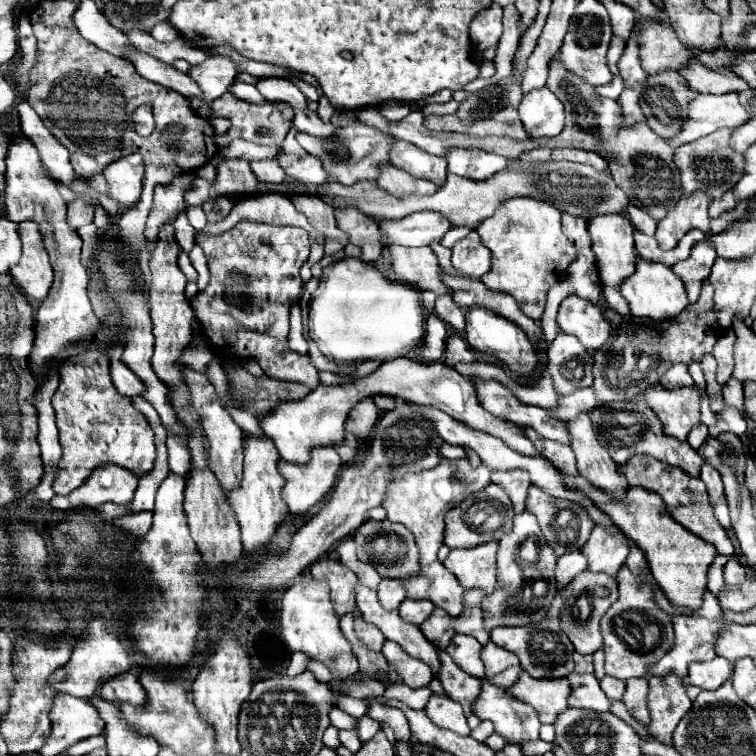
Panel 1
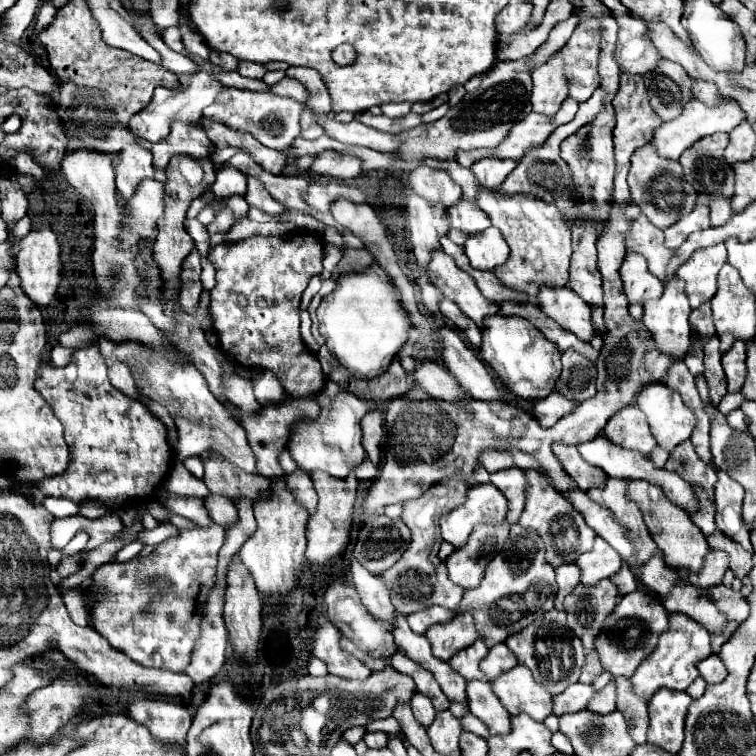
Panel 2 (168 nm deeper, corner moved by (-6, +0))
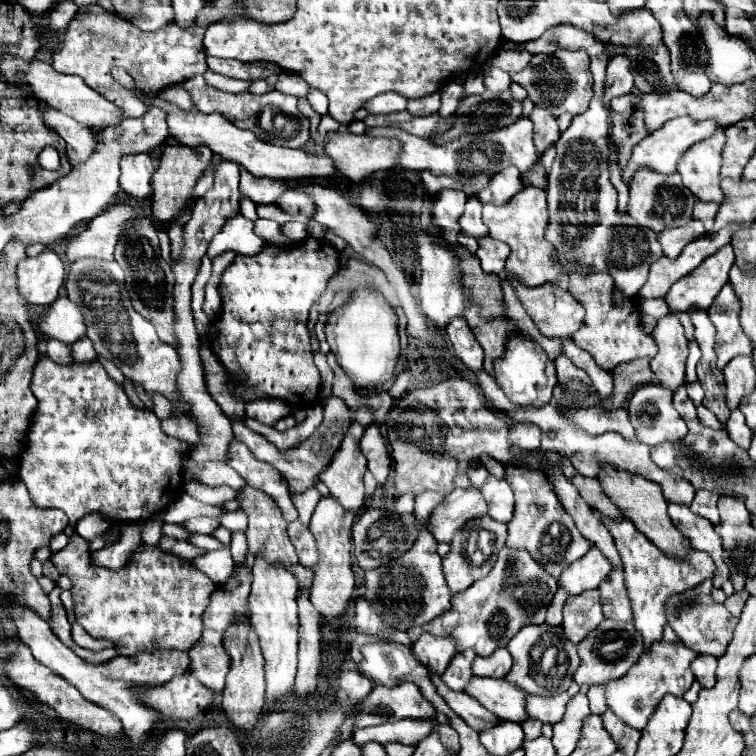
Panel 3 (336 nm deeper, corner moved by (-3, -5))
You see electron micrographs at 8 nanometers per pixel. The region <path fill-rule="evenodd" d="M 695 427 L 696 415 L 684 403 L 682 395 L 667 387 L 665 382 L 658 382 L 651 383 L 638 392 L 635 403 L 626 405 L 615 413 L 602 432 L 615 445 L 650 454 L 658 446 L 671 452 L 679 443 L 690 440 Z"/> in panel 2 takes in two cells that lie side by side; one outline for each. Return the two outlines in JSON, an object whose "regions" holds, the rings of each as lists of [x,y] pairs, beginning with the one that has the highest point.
{"regions":[[[[665,382],[651,383],[651,385],[644,387],[644,389],[638,392],[638,396],[635,398],[635,404],[646,415],[647,422],[657,440],[658,446],[665,449],[665,451],[671,452],[679,443],[690,440],[696,427],[696,415],[684,403],[682,395],[667,387]]],[[[635,403],[626,405],[615,413],[602,432],[607,440],[627,449],[650,454],[658,447],[646,415]]]]}

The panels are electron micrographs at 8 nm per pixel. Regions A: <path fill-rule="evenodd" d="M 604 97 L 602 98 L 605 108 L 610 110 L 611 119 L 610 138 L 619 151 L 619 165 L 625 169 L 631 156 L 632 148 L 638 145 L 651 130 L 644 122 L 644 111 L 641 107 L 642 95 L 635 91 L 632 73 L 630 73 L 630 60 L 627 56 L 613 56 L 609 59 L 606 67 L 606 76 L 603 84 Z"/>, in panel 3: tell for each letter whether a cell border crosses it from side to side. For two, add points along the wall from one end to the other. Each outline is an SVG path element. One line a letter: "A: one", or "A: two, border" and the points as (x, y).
A: two, border (635, 91), (613, 98), (610, 101), (610, 109)

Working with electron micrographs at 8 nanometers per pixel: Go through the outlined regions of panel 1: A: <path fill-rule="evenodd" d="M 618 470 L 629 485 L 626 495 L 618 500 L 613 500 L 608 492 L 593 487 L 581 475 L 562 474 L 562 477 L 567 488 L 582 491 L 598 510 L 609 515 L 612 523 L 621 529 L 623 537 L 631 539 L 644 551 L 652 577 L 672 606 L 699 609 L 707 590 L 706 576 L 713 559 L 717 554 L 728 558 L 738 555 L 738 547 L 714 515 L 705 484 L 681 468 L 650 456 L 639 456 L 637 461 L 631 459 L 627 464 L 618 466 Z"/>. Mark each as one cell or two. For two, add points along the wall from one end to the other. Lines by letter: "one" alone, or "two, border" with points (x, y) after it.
A: two, border (629, 486), (642, 486), (655, 493), (676, 522), (708, 541), (718, 553)

